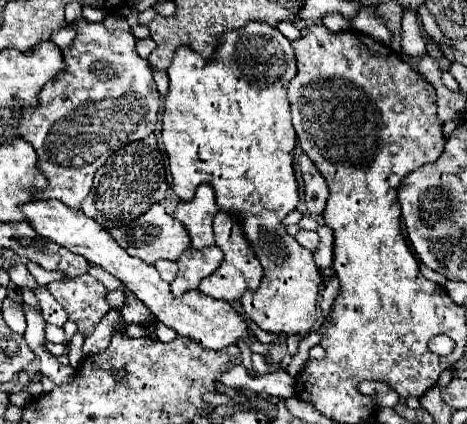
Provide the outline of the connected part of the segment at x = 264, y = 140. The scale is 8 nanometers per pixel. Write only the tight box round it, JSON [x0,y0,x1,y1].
[163,22,321,334]

